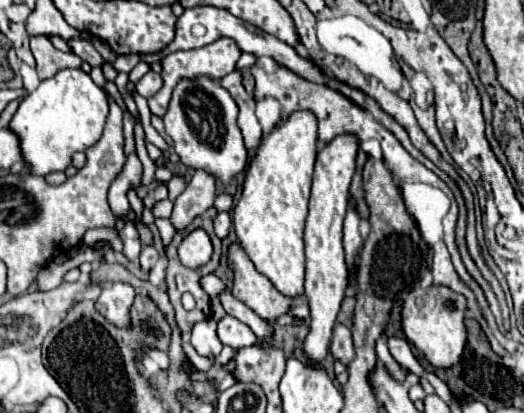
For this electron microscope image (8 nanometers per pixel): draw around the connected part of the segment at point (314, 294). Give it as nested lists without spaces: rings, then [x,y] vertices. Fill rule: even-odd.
[[[343,133],[333,137],[327,145],[323,145],[317,153],[311,199],[309,199],[309,215],[305,225],[305,295],[311,307],[311,331],[305,339],[305,353],[309,363],[321,363],[327,355],[327,347],[331,341],[331,331],[345,297],[345,289],[349,285],[349,267],[345,261],[343,249],[343,219],[347,211],[349,187],[357,169],[357,153],[359,139],[353,133]]]

